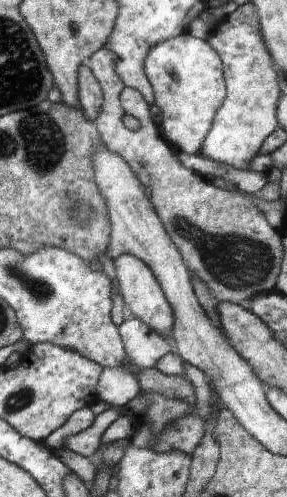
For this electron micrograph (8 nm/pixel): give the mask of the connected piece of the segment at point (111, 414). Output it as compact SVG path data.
M114 408L107 409L98 414L92 426L68 438L66 448L73 450L76 454L90 458L100 448L102 433L116 420L119 414L120 411Z

